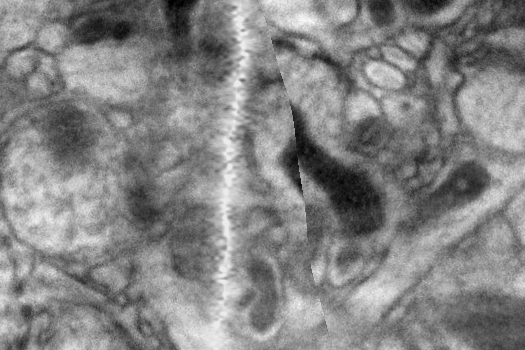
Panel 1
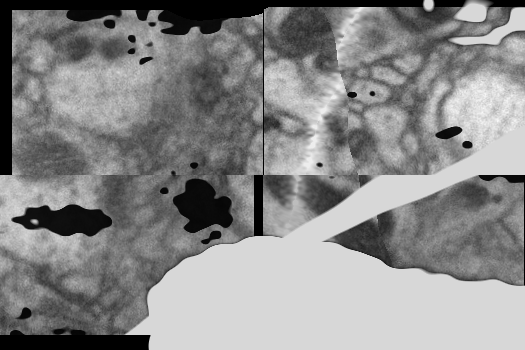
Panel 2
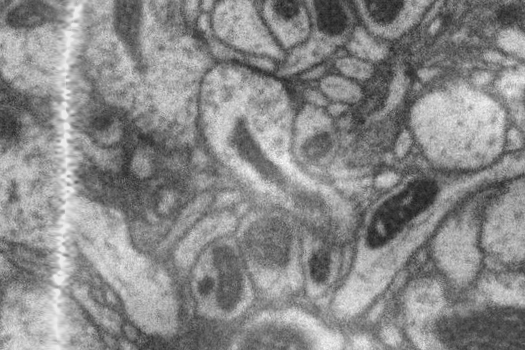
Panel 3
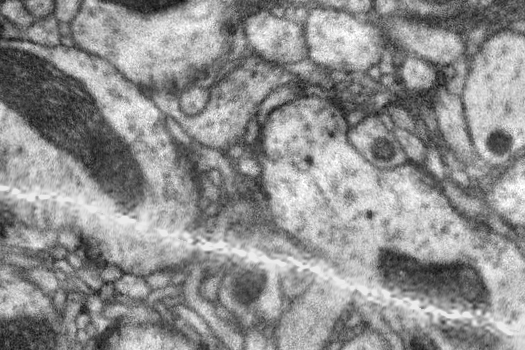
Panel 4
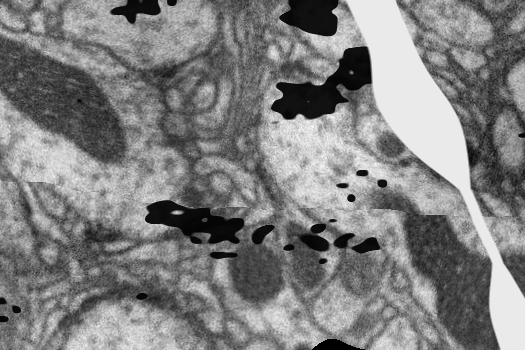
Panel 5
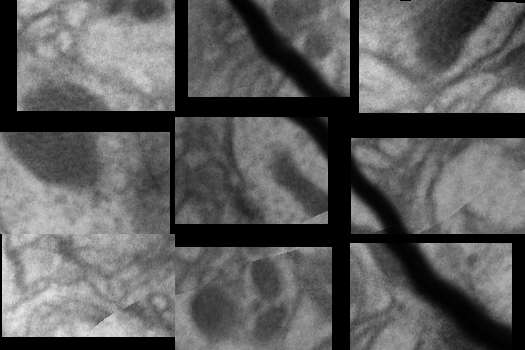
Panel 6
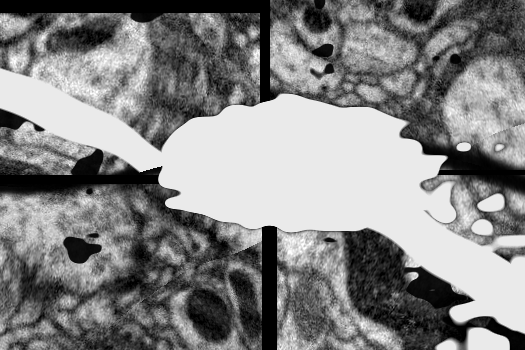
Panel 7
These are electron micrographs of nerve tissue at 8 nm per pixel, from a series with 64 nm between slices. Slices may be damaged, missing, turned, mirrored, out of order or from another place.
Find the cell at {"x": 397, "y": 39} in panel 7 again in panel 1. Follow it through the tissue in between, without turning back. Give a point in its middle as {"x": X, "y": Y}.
{"x": 382, "y": 10}

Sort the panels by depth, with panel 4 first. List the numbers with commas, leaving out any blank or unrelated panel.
4, 5, 7, 6, 2, 1, 3

